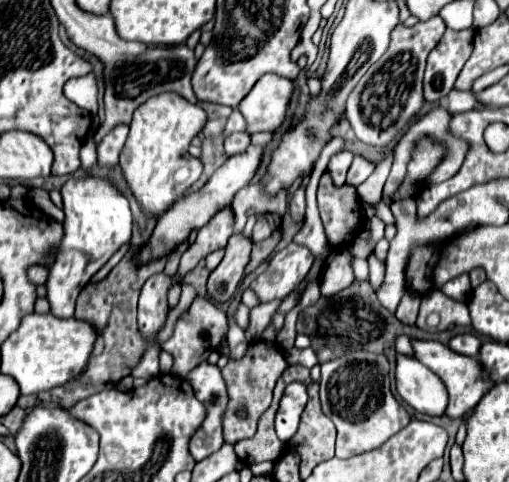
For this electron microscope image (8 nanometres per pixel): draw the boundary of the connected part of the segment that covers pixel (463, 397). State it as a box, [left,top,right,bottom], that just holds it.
[412,339,492,419]

